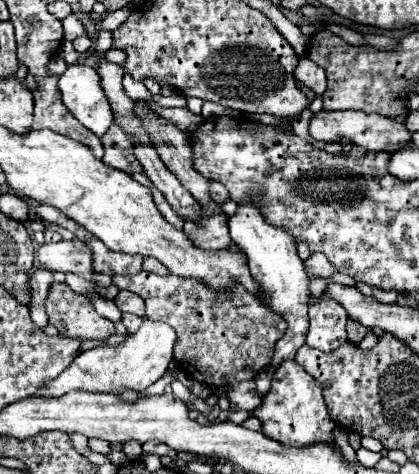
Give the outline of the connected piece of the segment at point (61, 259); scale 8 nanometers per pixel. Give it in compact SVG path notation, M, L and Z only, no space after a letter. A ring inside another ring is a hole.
M74 238L72 242L58 242L58 244L44 244L38 248L38 260L48 270L60 272L74 272L90 282L94 282L94 268L92 268L92 250Z

